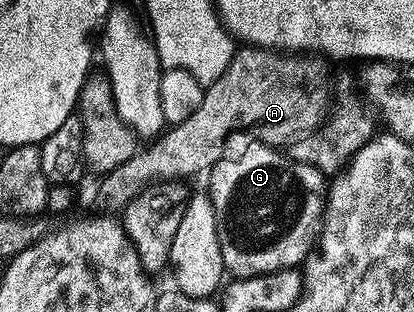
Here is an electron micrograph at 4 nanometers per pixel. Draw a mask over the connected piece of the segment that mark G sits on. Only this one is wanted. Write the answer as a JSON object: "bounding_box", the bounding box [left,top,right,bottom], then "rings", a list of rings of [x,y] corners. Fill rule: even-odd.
{"bounding_box":[206,145,326,279],"rings":[[[252,145],[241,155],[225,157],[212,166],[206,193],[211,197],[218,221],[218,245],[222,249],[225,272],[237,279],[265,275],[284,267],[299,268],[312,254],[324,222],[326,176],[314,165],[294,161],[283,150]]]}

